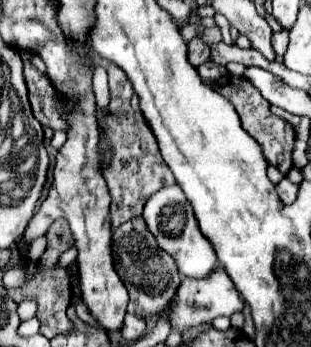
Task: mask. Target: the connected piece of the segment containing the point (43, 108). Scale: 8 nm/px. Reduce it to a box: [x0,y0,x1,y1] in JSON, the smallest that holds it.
[25,63,79,131]

